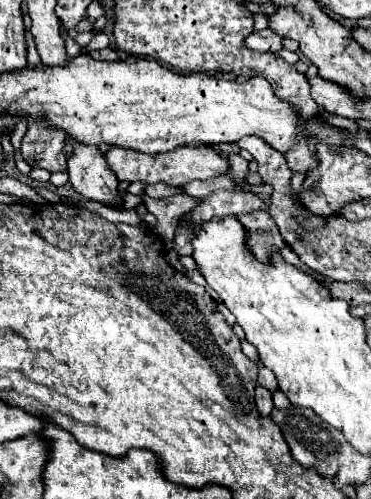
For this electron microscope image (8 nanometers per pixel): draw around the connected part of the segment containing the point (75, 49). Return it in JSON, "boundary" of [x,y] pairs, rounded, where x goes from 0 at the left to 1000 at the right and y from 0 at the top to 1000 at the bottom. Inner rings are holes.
{"boundary":[[[164,52],[164,68],[175,80],[178,104],[186,116],[199,116],[218,106],[221,96],[189,74],[183,64]]]}

